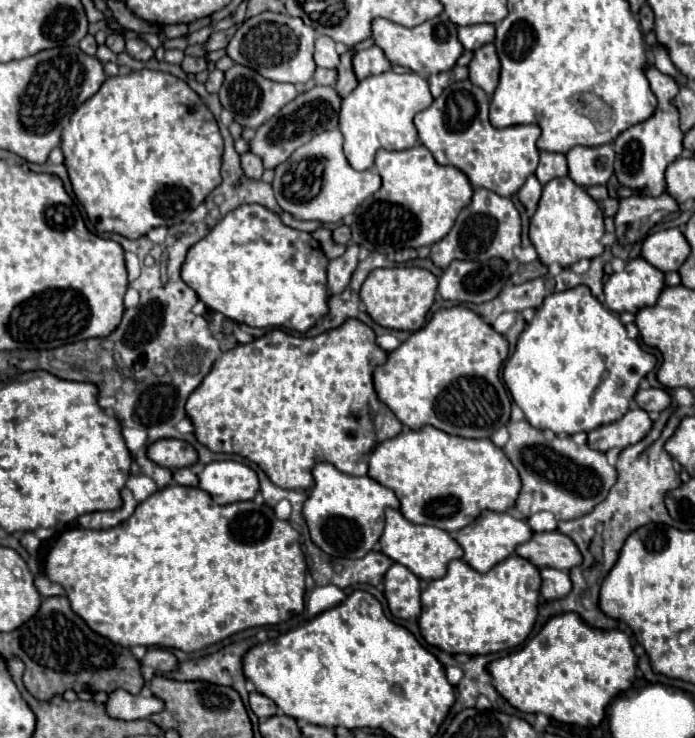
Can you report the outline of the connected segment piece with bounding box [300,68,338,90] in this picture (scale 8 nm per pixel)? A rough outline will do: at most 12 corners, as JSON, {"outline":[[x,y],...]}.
{"outline":[[316,68],[312,80],[304,88],[312,86],[334,86],[338,70]]}

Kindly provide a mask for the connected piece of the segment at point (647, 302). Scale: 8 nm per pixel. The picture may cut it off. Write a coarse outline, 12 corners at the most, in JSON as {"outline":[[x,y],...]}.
{"outline":[[628,260],[604,284],[606,306],[636,314],[654,306],[664,272]]}

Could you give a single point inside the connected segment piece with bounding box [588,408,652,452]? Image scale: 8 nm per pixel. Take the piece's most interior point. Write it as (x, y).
(635, 425)

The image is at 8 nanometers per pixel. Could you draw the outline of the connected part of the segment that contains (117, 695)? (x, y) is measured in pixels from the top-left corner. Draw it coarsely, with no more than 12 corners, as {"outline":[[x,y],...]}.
{"outline":[[116,690],[106,702],[112,718],[138,720],[164,710],[156,696]]}

